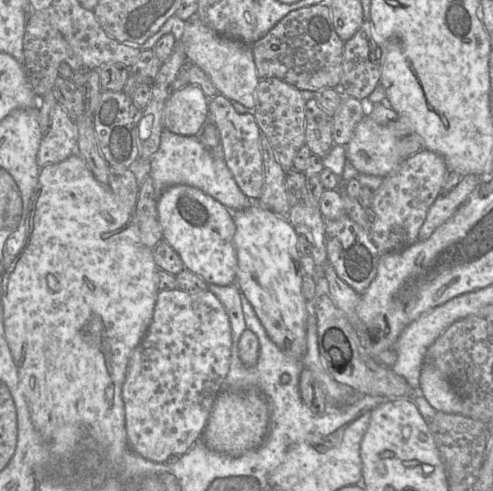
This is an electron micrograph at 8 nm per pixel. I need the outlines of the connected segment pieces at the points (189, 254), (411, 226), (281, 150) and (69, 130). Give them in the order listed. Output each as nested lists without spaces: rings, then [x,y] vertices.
[[[175,185],[159,197],[157,211],[163,239],[179,254],[185,268],[208,284],[235,284],[238,269],[232,212],[216,199],[188,185]]]
[[[424,149],[402,160],[395,170],[383,177],[379,188],[373,191],[375,219],[369,229],[369,237],[380,255],[401,252],[418,241],[428,210],[440,195],[448,172],[442,156]]]
[[[278,78],[260,79],[255,91],[255,106],[251,109],[260,132],[269,140],[275,157],[285,172],[293,169],[293,160],[305,145],[305,100],[300,91]]]
[[[59,104],[53,108],[48,130],[44,132],[37,162],[40,168],[64,161],[78,153],[78,131],[75,121]]]

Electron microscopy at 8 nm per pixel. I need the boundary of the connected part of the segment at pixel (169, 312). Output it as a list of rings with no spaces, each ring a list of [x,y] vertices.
[[[208,290],[159,291],[149,326],[134,349],[123,380],[122,399],[129,448],[143,458],[165,462],[171,455],[183,455],[202,436],[211,409],[230,369],[232,330],[228,314]]]

